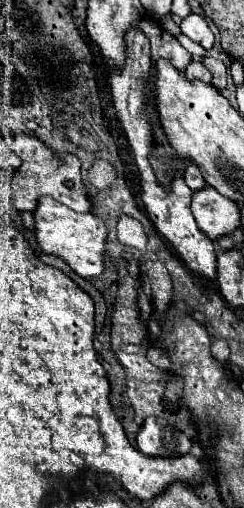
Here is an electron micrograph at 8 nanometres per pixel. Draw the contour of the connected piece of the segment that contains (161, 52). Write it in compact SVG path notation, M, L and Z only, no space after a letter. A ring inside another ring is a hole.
M141 21L139 29L143 29L145 35L151 41L151 61L155 61L159 57L165 57L179 71L183 71L187 67L187 63L191 61L191 53L173 35L169 35L161 25L149 23L149 21Z

